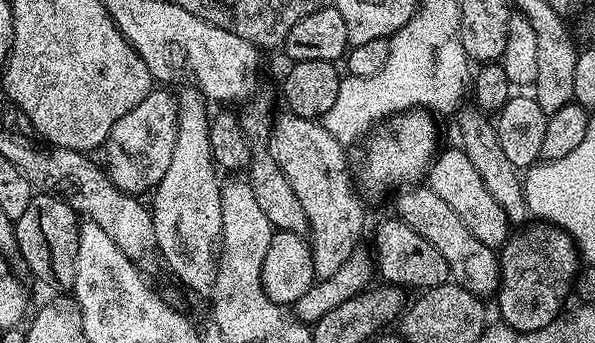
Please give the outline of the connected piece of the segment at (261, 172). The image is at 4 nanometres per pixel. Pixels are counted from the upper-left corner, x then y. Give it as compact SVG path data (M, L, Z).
M253 97L243 104L244 108L239 108L238 118L240 127L244 131L244 136L248 139L248 144L252 147L252 160L246 172L246 181L250 189L254 189L254 197L258 201L258 206L262 213L266 213L266 221L276 231L289 231L295 235L307 236L308 222L306 213L302 213L302 204L298 201L298 196L294 194L294 189L290 189L290 181L286 181L286 173L278 169L278 163L268 152L268 138L272 132L272 121L274 110L261 97Z

